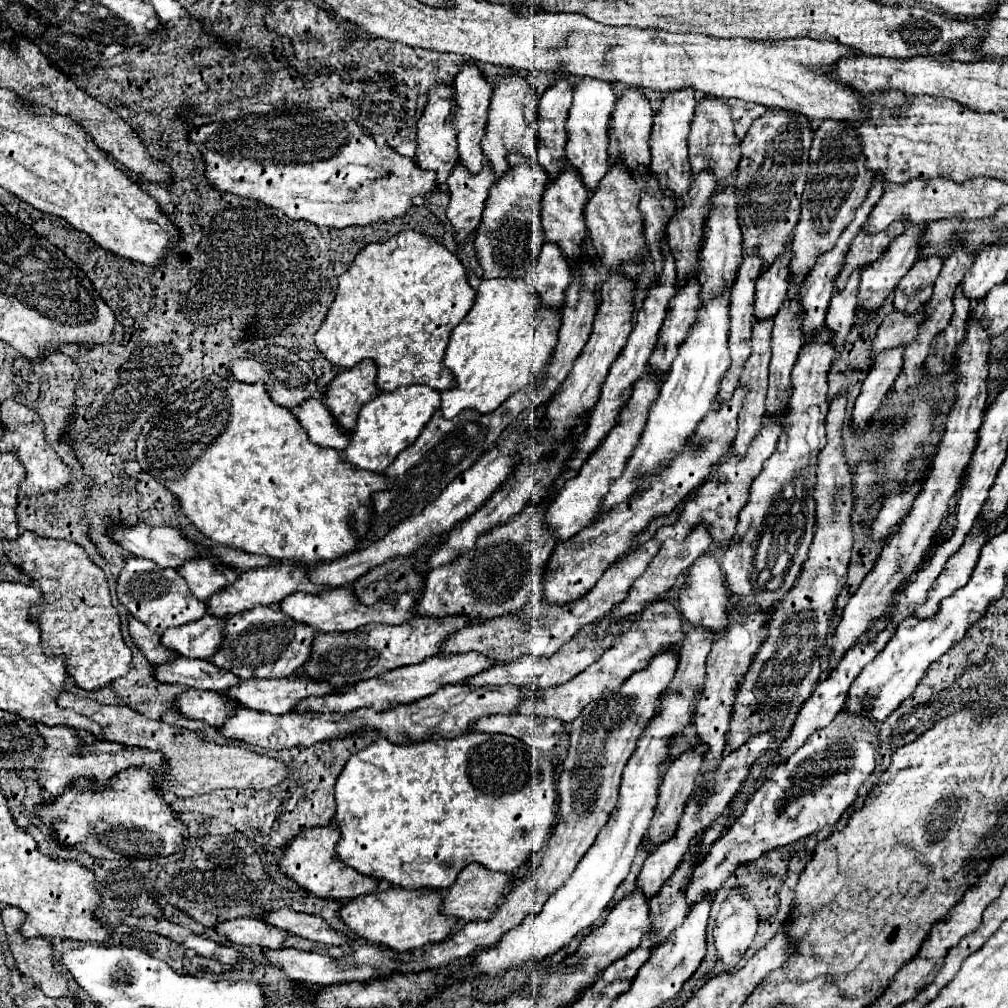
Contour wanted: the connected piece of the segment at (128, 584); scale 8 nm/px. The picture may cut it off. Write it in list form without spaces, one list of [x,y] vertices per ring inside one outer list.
[[[130,558],[126,562],[118,576],[118,600],[130,610],[136,620],[144,622],[156,634],[206,616],[206,604],[188,590],[186,580],[182,580],[178,570],[160,568],[146,558]]]

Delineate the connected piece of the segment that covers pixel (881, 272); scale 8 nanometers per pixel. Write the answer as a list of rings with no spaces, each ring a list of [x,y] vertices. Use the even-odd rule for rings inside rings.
[[[910,224],[906,232],[890,244],[886,256],[862,270],[858,304],[862,304],[868,312],[876,310],[892,294],[900,278],[918,260],[918,244],[914,244],[914,240],[918,240],[918,228],[922,228],[922,224]]]

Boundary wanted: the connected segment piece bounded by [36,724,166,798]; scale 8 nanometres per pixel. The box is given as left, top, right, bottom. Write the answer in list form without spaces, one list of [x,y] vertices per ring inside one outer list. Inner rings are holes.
[[[38,724],[36,728],[46,740],[46,754],[42,756],[42,762],[36,764],[38,782],[54,798],[60,796],[68,788],[68,784],[74,784],[74,780],[78,778],[88,778],[94,780],[94,784],[98,786],[106,786],[110,782],[110,776],[116,776],[116,772],[126,770],[130,766],[140,766],[154,774],[166,768],[166,760],[162,760],[162,752],[150,752],[148,748],[122,748],[120,744],[98,740],[90,732],[78,728],[44,726],[44,724]]]

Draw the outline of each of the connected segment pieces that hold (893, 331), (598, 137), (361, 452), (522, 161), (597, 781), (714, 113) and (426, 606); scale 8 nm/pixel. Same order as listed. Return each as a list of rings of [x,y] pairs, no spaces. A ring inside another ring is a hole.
[[[924,306],[914,312],[914,314],[904,314],[894,310],[892,314],[888,314],[882,324],[878,326],[878,334],[874,338],[874,348],[872,348],[872,356],[876,356],[878,352],[886,350],[886,348],[894,348],[894,346],[906,346],[908,342],[912,342],[916,338],[916,332],[922,324],[922,320],[926,318]]]
[[[580,78],[574,86],[574,100],[566,120],[568,144],[566,144],[566,158],[568,162],[580,172],[588,190],[594,190],[598,182],[604,178],[610,160],[608,160],[608,128],[610,128],[610,114],[614,110],[616,94],[614,82],[598,80],[598,78]]]
[[[402,386],[394,392],[380,392],[372,402],[364,404],[358,414],[358,424],[352,430],[352,442],[344,450],[344,458],[358,468],[370,472],[384,472],[402,452],[418,438],[418,432],[430,422],[432,414],[440,408],[440,392],[430,386]]]
[[[510,152],[506,162],[506,174],[490,188],[474,242],[476,254],[484,268],[484,278],[524,278],[532,270],[538,252],[546,242],[540,224],[540,202],[548,182],[546,170],[534,158],[526,158],[520,152]]]
[[[660,652],[658,656],[654,656],[654,660],[650,660],[648,668],[634,672],[622,686],[618,686],[618,690],[604,692],[602,698],[590,702],[580,712],[580,716],[566,726],[570,730],[570,748],[568,748],[566,760],[562,762],[562,772],[558,778],[560,820],[534,870],[514,886],[514,890],[506,896],[504,904],[494,912],[494,916],[488,922],[468,922],[464,924],[462,930],[458,930],[448,940],[440,944],[426,944],[422,950],[412,950],[412,952],[396,952],[382,946],[364,944],[352,954],[342,956],[342,958],[332,958],[326,954],[316,954],[316,952],[304,952],[296,948],[264,950],[266,958],[274,966],[280,966],[292,980],[306,982],[306,984],[332,986],[332,984],[346,984],[346,982],[368,982],[368,980],[390,978],[396,972],[400,974],[418,974],[422,970],[438,972],[450,966],[454,960],[468,958],[476,950],[496,944],[504,932],[518,926],[526,916],[538,914],[542,910],[550,894],[558,890],[570,878],[570,874],[574,872],[582,856],[594,844],[598,832],[606,826],[618,800],[622,770],[630,754],[634,752],[634,746],[640,734],[644,732],[646,724],[654,716],[658,696],[668,690],[674,678],[676,666],[678,666],[678,656],[674,652]],[[626,702],[640,702],[640,710],[626,706]]]
[[[704,96],[698,102],[690,132],[690,162],[692,162],[692,172],[698,172],[702,168],[712,168],[718,178],[718,184],[732,170],[736,170],[740,162],[740,140],[734,134],[734,126],[730,120],[730,106],[724,100]]]
[[[549,500],[544,504],[528,504],[524,512],[514,516],[514,520],[508,520],[504,526],[498,526],[490,530],[488,534],[480,536],[476,540],[476,548],[468,554],[462,554],[454,564],[446,564],[444,568],[436,568],[426,576],[426,590],[422,598],[416,604],[416,612],[420,616],[448,616],[448,614],[466,614],[466,616],[478,616],[478,618],[496,618],[506,612],[520,610],[534,590],[534,582],[540,580],[542,568],[546,566],[552,550],[554,550],[554,536],[544,526],[544,510]]]

